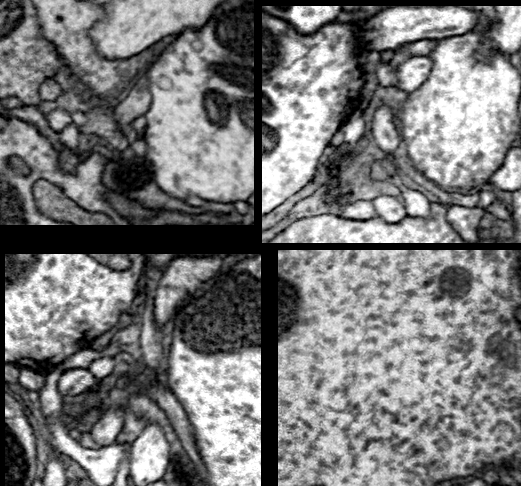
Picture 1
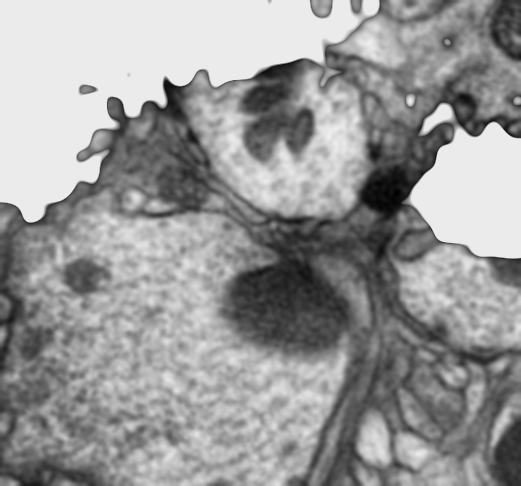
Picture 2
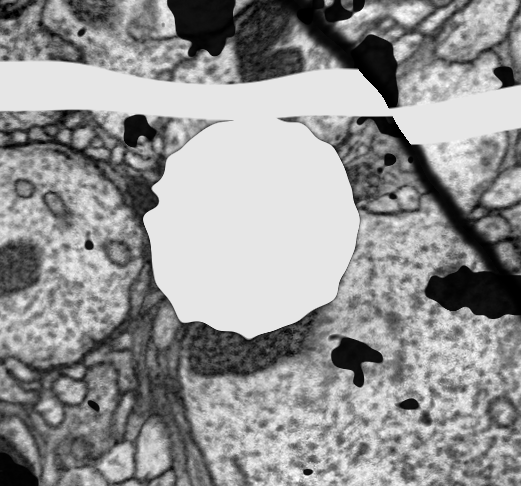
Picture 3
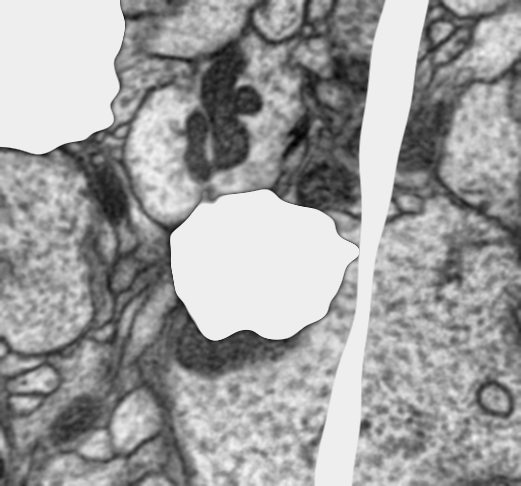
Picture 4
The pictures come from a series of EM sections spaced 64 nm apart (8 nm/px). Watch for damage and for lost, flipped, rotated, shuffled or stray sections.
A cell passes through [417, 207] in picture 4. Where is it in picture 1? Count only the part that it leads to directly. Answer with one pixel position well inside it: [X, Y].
[387, 208]

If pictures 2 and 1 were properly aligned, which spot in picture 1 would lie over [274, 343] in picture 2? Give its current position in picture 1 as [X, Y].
[250, 353]

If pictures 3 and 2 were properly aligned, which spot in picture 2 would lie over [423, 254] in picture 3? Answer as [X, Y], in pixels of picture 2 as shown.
[115, 253]

